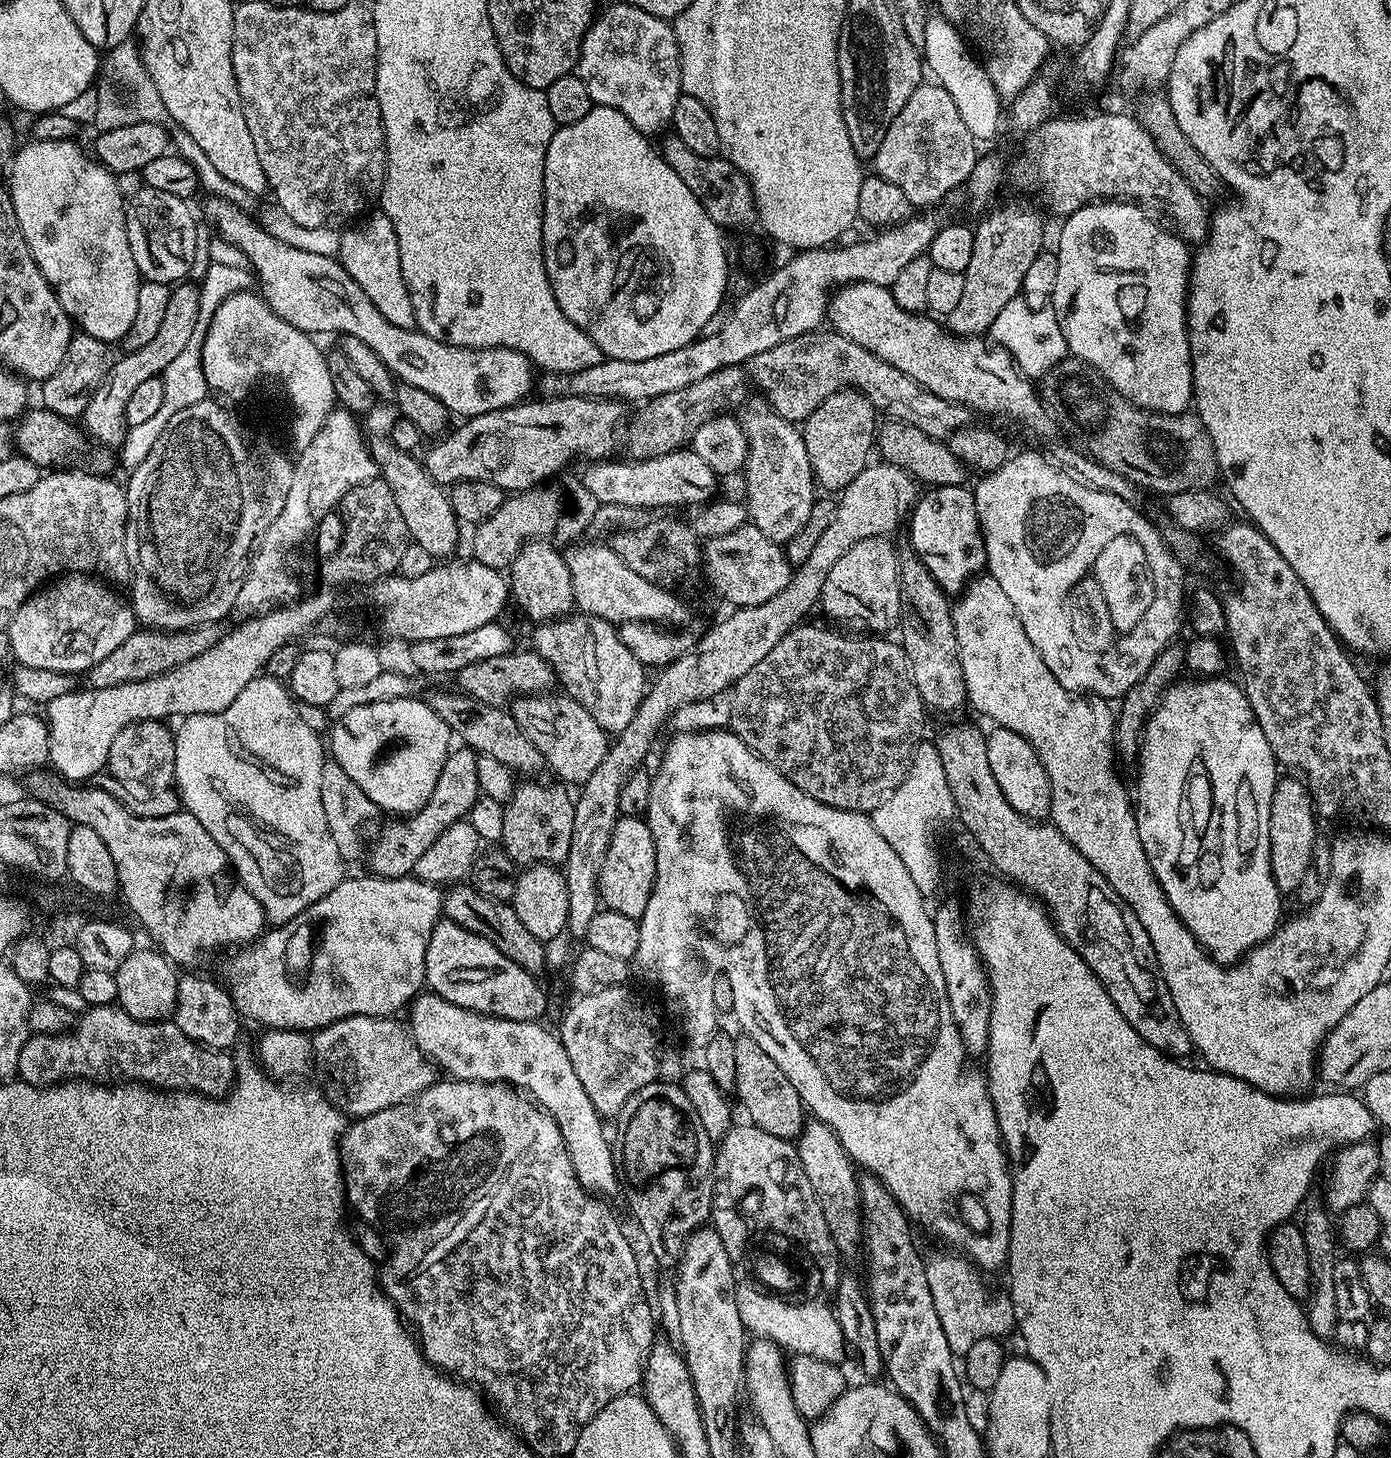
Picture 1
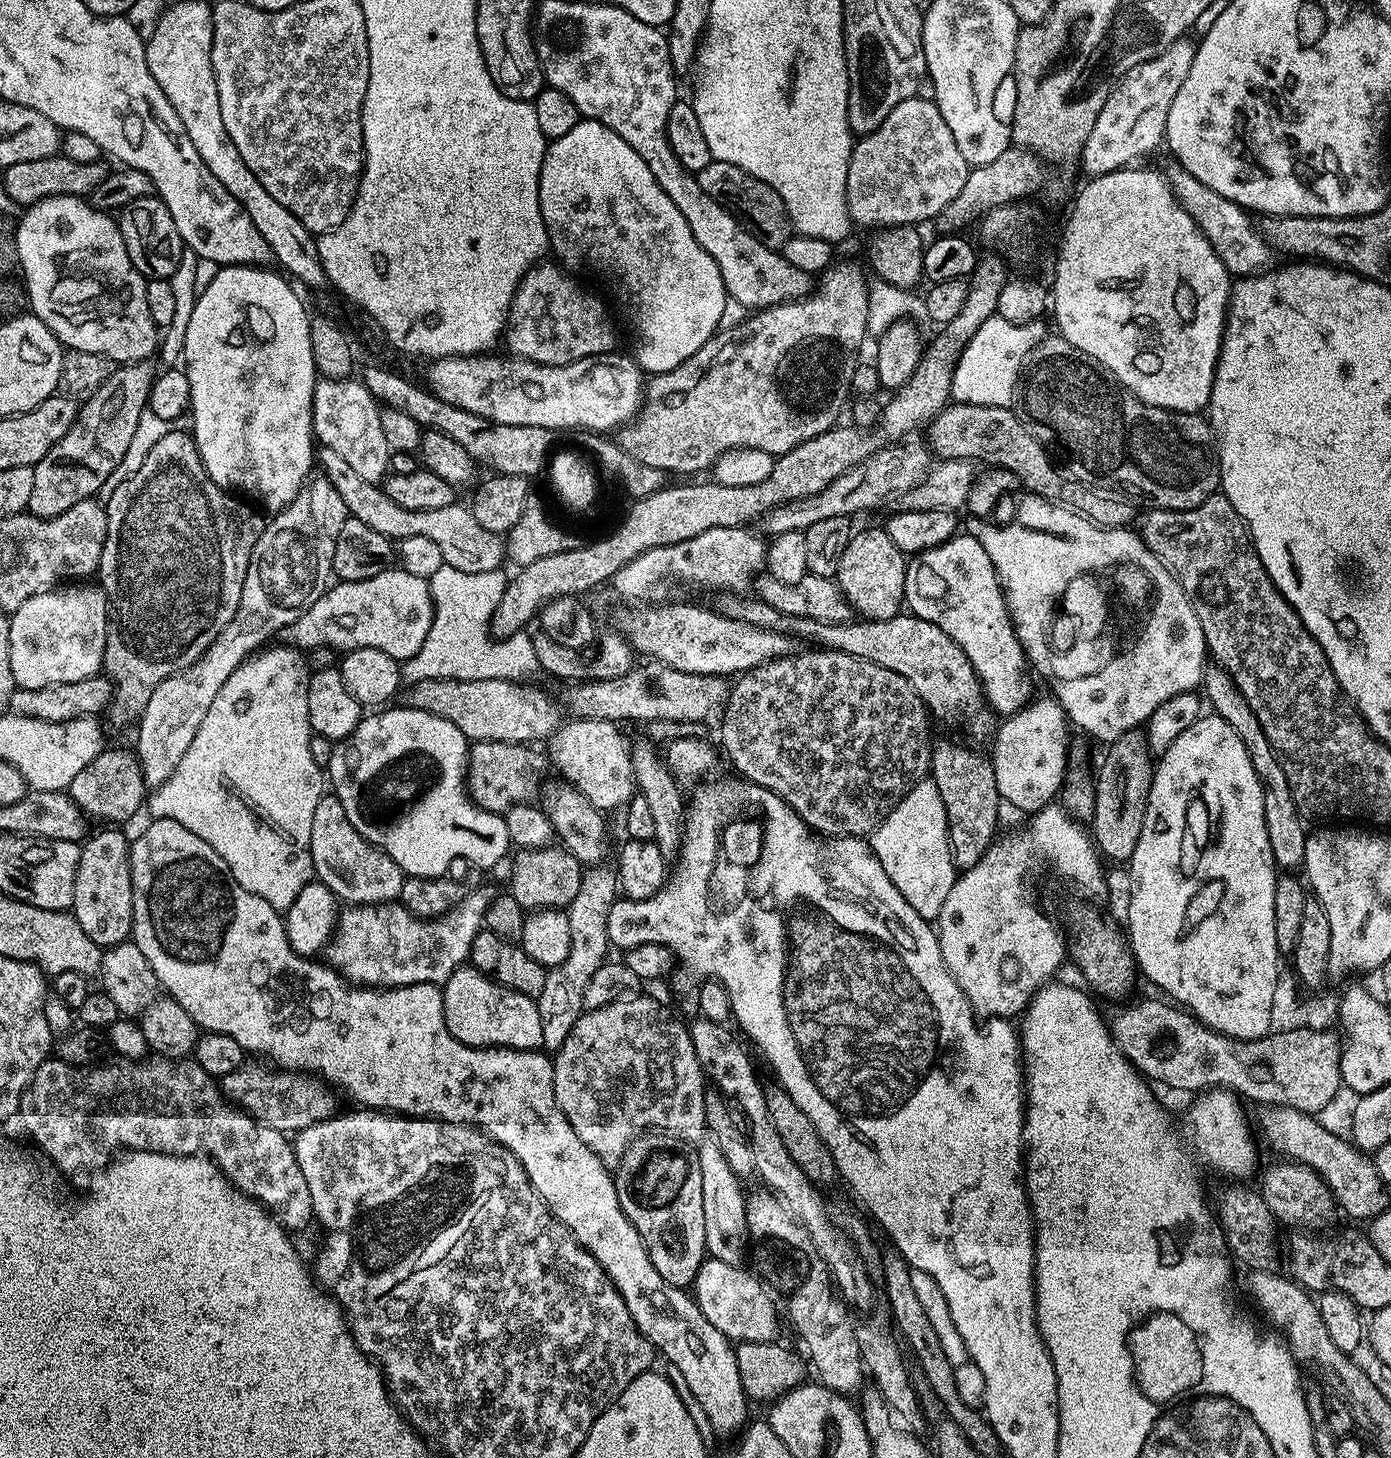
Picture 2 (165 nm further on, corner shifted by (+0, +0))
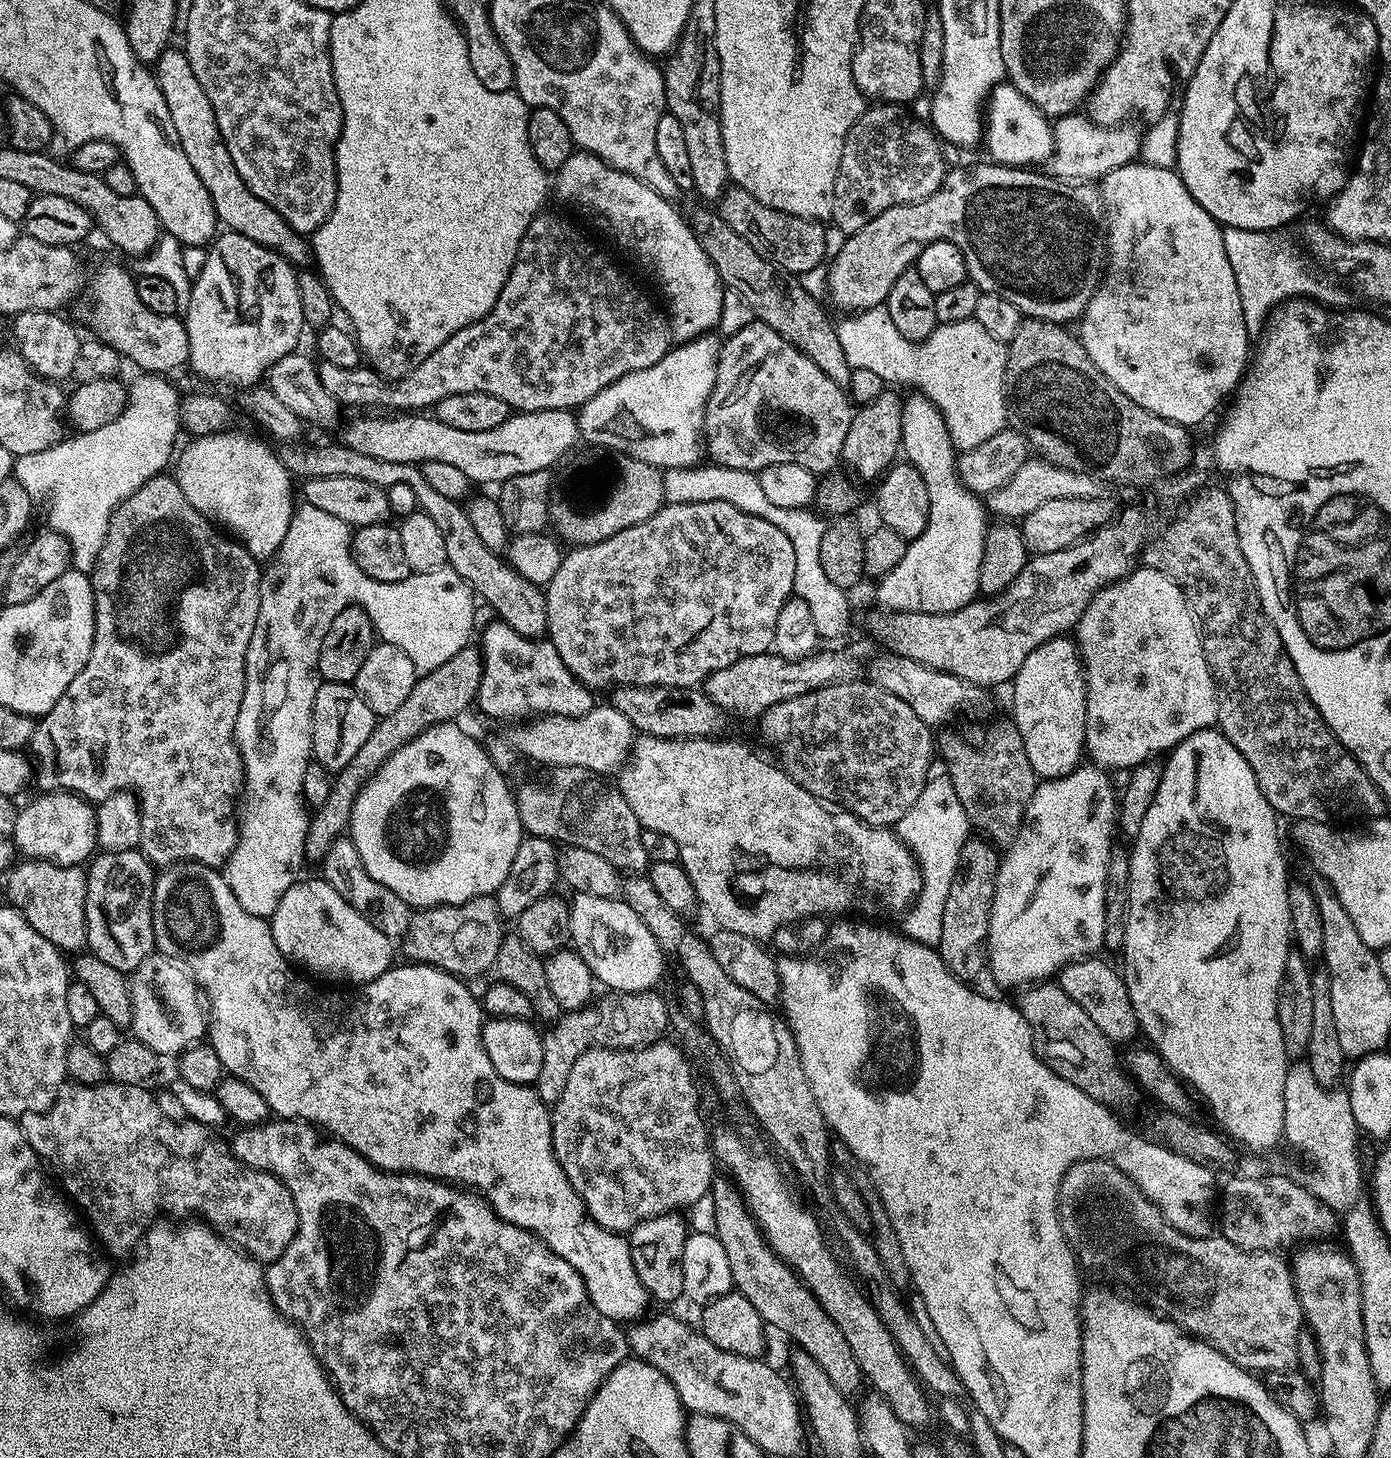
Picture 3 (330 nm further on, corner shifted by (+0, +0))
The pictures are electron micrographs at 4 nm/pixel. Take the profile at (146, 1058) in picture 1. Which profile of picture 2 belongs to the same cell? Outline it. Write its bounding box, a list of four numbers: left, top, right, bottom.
[18,1058,313,1234]

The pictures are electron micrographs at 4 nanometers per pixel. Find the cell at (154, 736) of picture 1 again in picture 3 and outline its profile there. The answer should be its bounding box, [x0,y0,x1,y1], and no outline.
[11,791,98,865]

